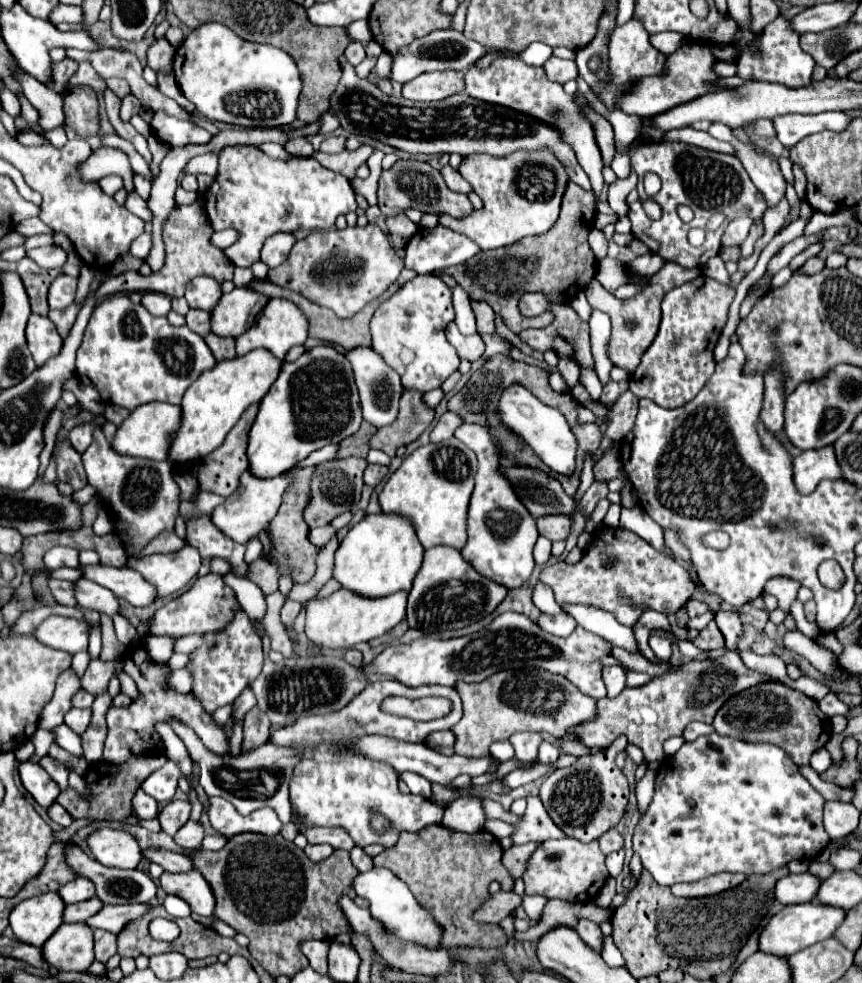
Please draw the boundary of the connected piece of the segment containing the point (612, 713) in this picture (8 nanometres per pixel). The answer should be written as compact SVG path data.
M718 610L714 620L726 638L728 646L726 654L718 658L692 660L688 664L682 664L674 672L652 678L648 684L640 688L624 688L612 700L610 698L598 700L598 718L594 722L584 722L572 728L570 734L578 734L580 740L590 748L592 746L608 748L620 734L626 734L628 742L640 746L646 760L652 762L664 758L662 752L664 740L668 740L670 736L682 736L686 724L694 720L712 724L714 714L730 696L766 680L762 674L748 670L736 652L736 646L744 636L740 614L736 610Z

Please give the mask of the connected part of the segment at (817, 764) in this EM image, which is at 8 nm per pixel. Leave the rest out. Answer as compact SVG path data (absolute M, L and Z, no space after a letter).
M826 748L818 750L818 752L812 756L812 760L810 760L810 766L812 766L818 774L822 774L824 770L828 770L828 764L832 764L832 758L830 758L830 752L828 752Z

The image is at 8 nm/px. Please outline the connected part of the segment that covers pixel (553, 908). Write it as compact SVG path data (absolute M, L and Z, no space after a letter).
M550 900L544 908L544 914L540 918L540 926L530 926L528 932L520 934L516 932L518 940L538 940L542 934L546 934L554 926L576 926L578 918L588 918L594 922L604 922L610 918L610 908L598 908L596 904L568 904L562 900Z

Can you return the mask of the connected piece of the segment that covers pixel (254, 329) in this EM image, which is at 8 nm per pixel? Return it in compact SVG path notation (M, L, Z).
M272 298L268 302L268 306L260 312L260 318L256 318L256 322L240 338L236 338L236 352L238 352L238 356L242 356L242 354L246 354L250 350L264 348L270 354L274 354L276 358L284 360L286 352L292 346L304 344L306 338L308 338L308 322L306 322L306 316L300 312L300 308L290 300Z

